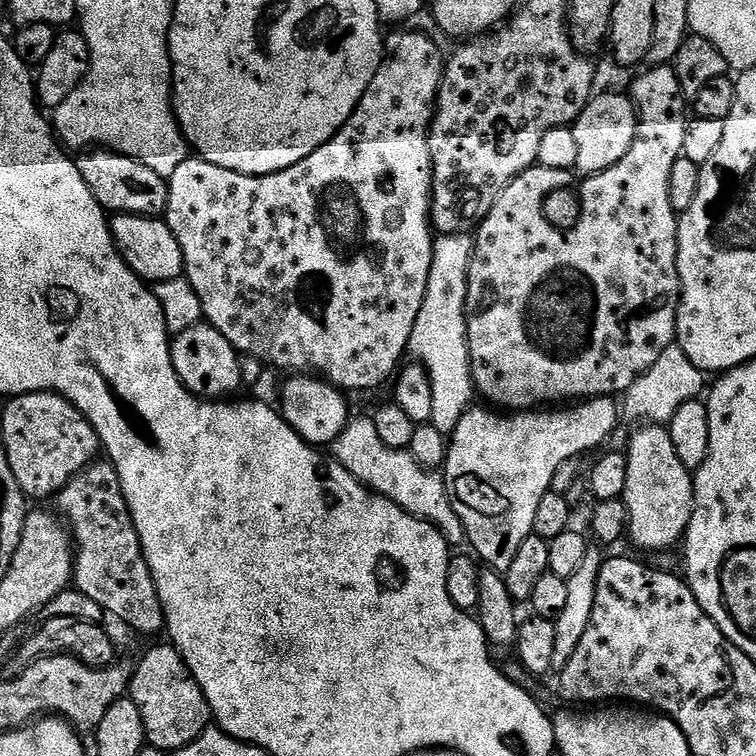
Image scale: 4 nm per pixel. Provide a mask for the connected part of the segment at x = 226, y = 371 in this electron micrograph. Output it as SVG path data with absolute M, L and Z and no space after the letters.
M201 322L175 333L171 345L172 365L190 394L199 396L202 400L220 402L236 394L231 392L241 391L241 353L234 346L230 346L230 342L226 342L226 338L222 338L222 334L218 334L212 324Z

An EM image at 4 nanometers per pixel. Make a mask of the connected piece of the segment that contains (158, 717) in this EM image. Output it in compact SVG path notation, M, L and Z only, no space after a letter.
M163 642L152 648L130 672L130 699L142 714L145 741L153 748L161 748L165 754L174 754L202 735L210 727L212 712L198 686L194 674L180 657L180 651L171 643Z

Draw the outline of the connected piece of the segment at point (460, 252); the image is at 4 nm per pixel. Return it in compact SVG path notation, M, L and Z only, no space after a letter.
M463 232L435 237L430 278L426 282L426 298L422 302L422 310L418 310L418 322L414 322L414 334L410 334L408 343L410 356L416 359L413 361L419 367L428 372L430 386L434 390L434 410L430 423L447 437L451 437L458 422L462 422L462 418L474 404L466 310L473 243L473 237Z

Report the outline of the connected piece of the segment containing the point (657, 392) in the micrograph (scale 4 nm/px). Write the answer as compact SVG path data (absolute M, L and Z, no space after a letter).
M674 342L662 350L658 362L654 362L654 366L650 366L650 370L642 373L622 394L623 419L625 416L632 426L667 426L681 406L697 399L705 391L704 380L705 373L700 372L698 366L686 358L686 350Z

